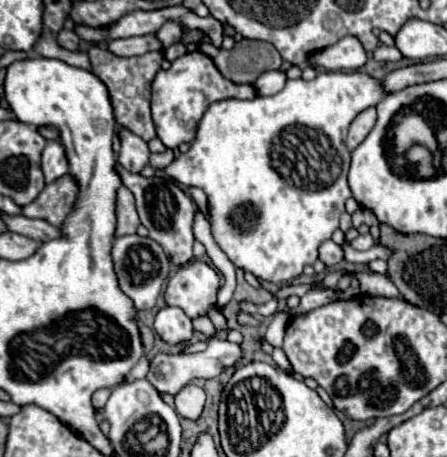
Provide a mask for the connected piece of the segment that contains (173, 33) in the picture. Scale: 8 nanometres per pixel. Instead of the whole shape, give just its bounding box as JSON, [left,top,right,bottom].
[156,21,182,47]

